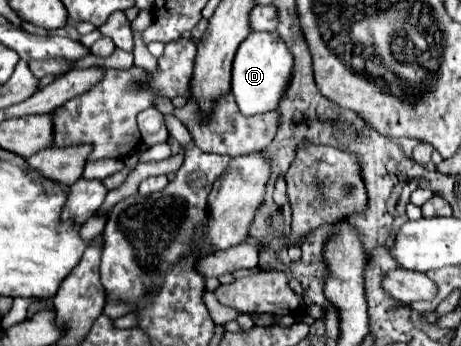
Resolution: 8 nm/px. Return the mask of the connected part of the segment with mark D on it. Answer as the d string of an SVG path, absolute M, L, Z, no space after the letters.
M256 31L256 33L250 33L238 47L238 53L232 65L230 89L244 115L266 113L266 111L278 109L282 97L286 95L286 89L290 87L292 75L294 75L294 57L288 51L288 47L280 41L280 37L276 33Z

